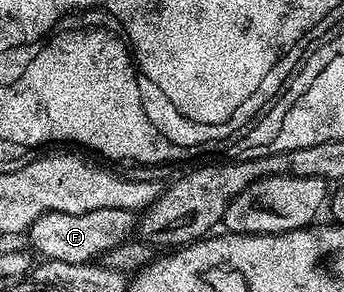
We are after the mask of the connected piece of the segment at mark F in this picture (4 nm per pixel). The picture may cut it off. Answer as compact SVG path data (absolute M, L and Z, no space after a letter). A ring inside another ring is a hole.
M93 210L89 214L61 214L47 212L32 228L27 229L30 247L40 252L43 260L60 260L89 264L98 261L113 246L121 246L137 232L137 216L132 210Z

